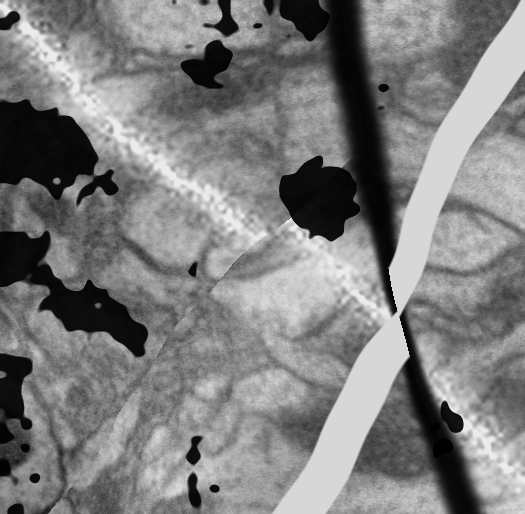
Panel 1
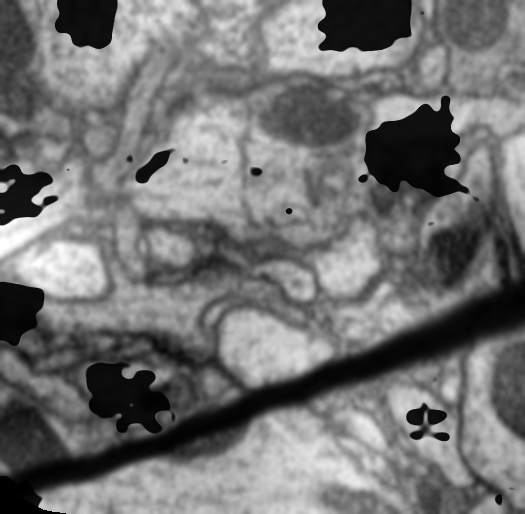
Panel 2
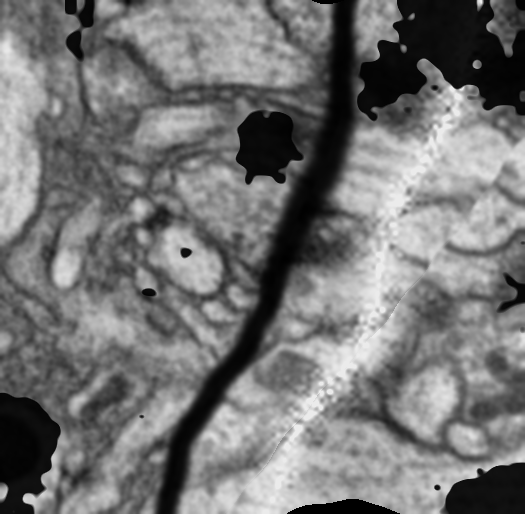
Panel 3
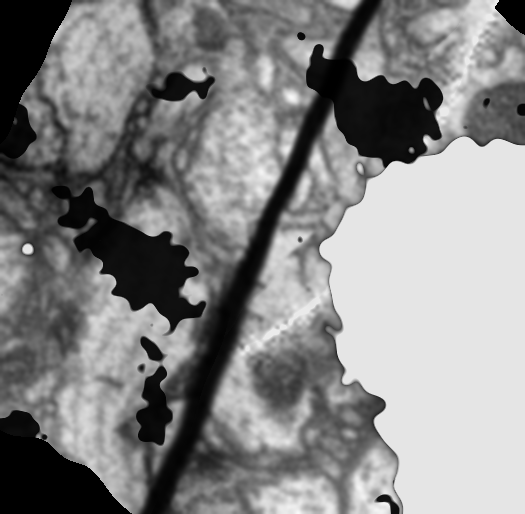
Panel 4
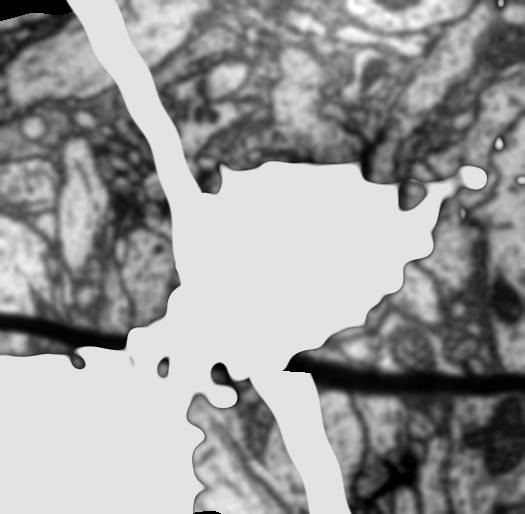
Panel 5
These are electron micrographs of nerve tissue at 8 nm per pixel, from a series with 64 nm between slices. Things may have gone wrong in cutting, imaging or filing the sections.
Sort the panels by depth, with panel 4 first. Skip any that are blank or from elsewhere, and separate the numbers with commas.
4, 3, 5, 1, 2

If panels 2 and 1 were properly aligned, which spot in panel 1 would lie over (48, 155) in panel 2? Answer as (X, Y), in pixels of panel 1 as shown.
(436, 118)

